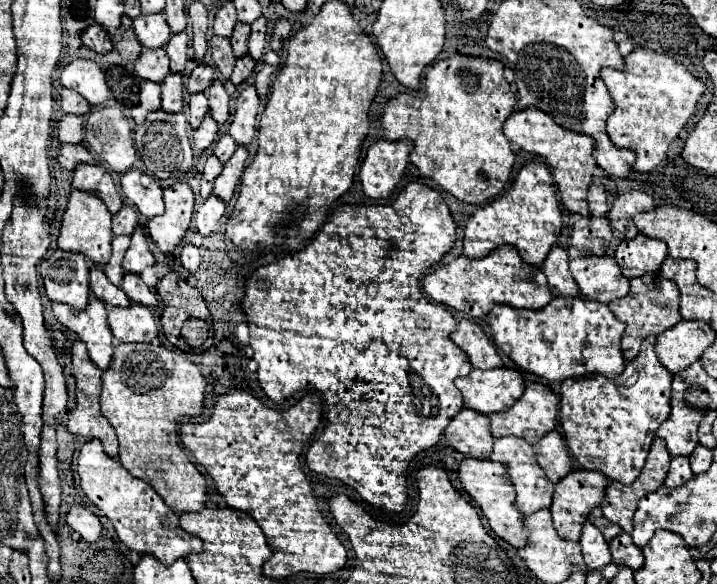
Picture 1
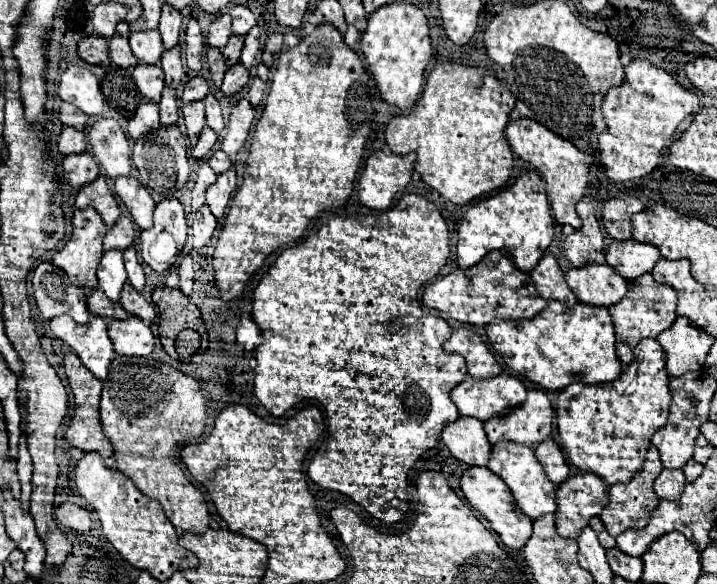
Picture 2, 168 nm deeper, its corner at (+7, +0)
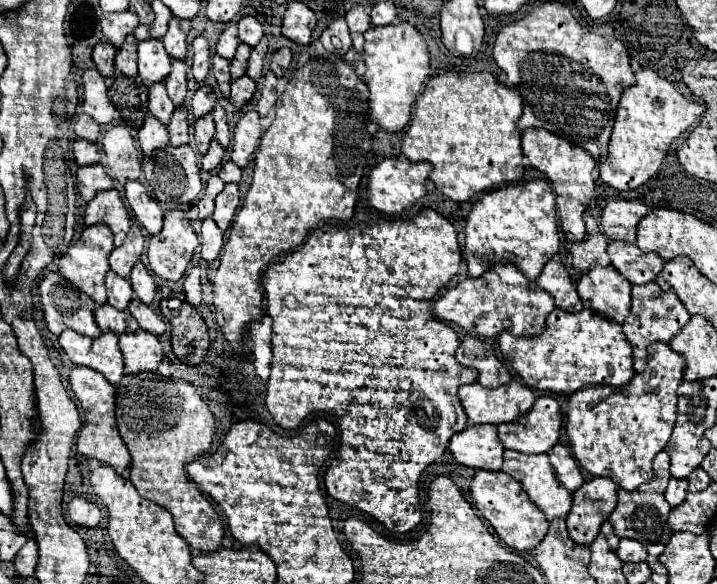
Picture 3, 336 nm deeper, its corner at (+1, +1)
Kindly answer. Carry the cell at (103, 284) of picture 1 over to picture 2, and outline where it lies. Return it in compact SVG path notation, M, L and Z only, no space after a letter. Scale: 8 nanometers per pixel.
M93 289L87 299L87 309L103 319L127 319L127 313L119 303L109 303L101 289Z

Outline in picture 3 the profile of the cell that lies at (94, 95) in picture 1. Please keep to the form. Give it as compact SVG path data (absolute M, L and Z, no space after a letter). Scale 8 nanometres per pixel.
M89 68L83 72L83 104L81 110L89 114L99 124L109 124L117 118L117 110L113 102L107 98L107 84L103 84L103 76L99 70Z

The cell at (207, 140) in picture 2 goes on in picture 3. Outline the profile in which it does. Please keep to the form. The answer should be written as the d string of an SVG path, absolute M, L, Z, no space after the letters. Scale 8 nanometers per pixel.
M213 138L211 144L209 144L207 154L201 158L201 164L203 164L205 170L215 170L221 164L223 158L225 158L225 148L219 146L219 142L215 142L215 138Z

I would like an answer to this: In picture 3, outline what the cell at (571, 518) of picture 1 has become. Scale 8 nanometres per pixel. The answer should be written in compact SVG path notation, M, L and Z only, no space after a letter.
M593 478L573 492L573 506L565 518L571 540L583 546L595 540L601 524L617 506L617 490L611 478Z

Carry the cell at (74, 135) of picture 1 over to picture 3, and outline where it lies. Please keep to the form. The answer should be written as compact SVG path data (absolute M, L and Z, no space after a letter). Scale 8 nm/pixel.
M77 138L75 140L75 144L73 144L73 156L75 156L75 162L79 166L101 162L101 154L99 154L97 144L93 144L93 142L85 140L85 138Z

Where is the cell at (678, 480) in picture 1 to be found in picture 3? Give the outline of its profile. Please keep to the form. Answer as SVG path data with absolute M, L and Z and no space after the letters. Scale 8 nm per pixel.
M671 478L665 490L665 500L671 506L679 506L687 496L687 480L685 478Z

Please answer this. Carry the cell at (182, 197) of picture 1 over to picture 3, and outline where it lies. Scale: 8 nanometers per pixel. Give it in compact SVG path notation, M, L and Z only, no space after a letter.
M183 210L165 214L163 230L149 240L149 266L163 280L179 280L197 248L195 230Z

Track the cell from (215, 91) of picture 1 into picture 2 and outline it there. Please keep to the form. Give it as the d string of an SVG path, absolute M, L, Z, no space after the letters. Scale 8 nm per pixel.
M209 93L205 99L205 117L207 117L207 127L211 127L215 133L223 133L225 123L223 123L223 115L221 115L221 107L219 101Z

